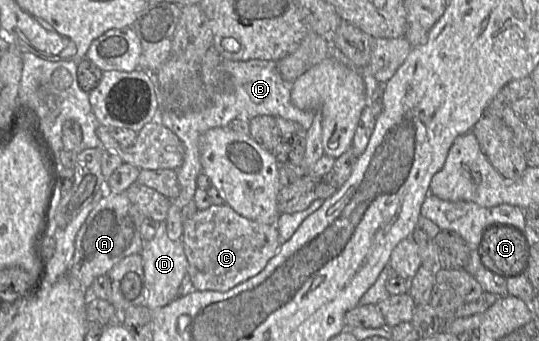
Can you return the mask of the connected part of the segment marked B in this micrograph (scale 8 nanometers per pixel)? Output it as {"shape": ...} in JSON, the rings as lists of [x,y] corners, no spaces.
{"shape":[[[223,59],[221,61],[221,66],[223,69],[223,78],[221,79],[221,81],[218,83],[218,85],[215,88],[214,94],[212,96],[212,99],[210,100],[210,103],[203,109],[199,110],[199,111],[194,111],[194,112],[189,112],[189,113],[185,113],[185,114],[178,114],[178,113],[174,113],[171,111],[165,111],[165,110],[159,110],[158,112],[158,116],[157,119],[168,129],[170,129],[182,142],[183,146],[184,146],[184,161],[183,164],[181,165],[181,167],[179,167],[178,169],[176,169],[176,173],[177,173],[177,179],[178,179],[178,183],[180,186],[180,195],[178,196],[177,199],[175,200],[171,200],[171,201],[176,201],[177,204],[179,205],[180,208],[182,208],[183,206],[185,206],[187,203],[189,203],[192,199],[194,199],[194,194],[195,191],[197,189],[197,177],[199,176],[200,173],[202,173],[202,165],[201,165],[201,161],[200,161],[200,148],[199,148],[199,138],[200,136],[206,132],[207,130],[211,129],[211,128],[227,128],[228,124],[230,121],[234,120],[234,119],[239,119],[239,120],[243,120],[243,121],[247,121],[249,122],[252,118],[256,117],[256,116],[261,116],[261,115],[269,115],[269,116],[273,116],[273,117],[281,117],[287,120],[291,120],[294,121],[296,123],[298,123],[303,131],[307,131],[309,129],[309,127],[312,124],[315,112],[314,111],[309,111],[309,110],[301,110],[299,108],[297,108],[296,106],[293,105],[293,103],[291,102],[291,85],[292,83],[285,81],[277,68],[277,61],[273,61],[273,60],[260,60],[260,59],[251,59],[251,60],[246,60],[246,61],[231,61],[231,60],[227,60],[227,59]]]}

